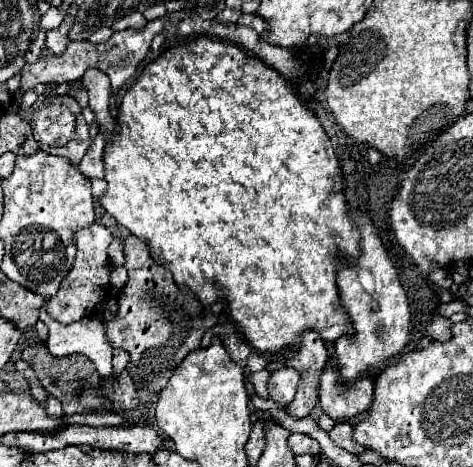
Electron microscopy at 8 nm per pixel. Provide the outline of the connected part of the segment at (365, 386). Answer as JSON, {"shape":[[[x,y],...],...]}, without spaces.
{"shape":[[[326,365],[320,381],[318,403],[334,421],[348,421],[360,413],[366,413],[374,399],[372,379],[358,379],[356,385],[344,385],[338,381],[338,373]]]}

